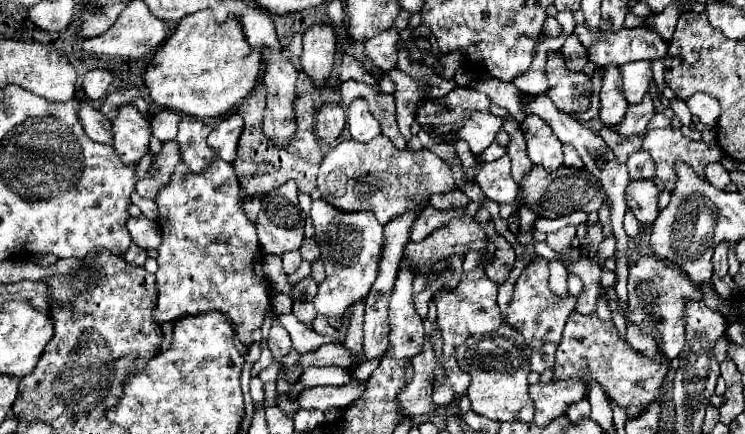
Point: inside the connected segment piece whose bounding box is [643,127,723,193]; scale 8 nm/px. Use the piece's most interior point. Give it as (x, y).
(667, 146)

